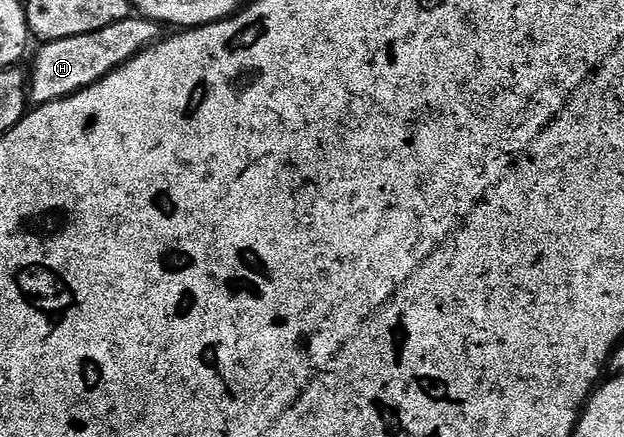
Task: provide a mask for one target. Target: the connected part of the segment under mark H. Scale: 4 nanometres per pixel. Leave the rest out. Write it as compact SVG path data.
M131 17L108 25L99 31L84 33L80 37L68 37L67 39L51 39L43 42L38 51L38 56L34 59L34 68L28 71L28 99L31 104L41 105L51 103L57 99L66 99L69 95L83 91L86 87L91 87L93 83L99 83L105 75L110 75L118 67L122 67L132 58L138 55L144 48L151 43L157 43L160 38L159 24L152 22L151 19L141 17Z

